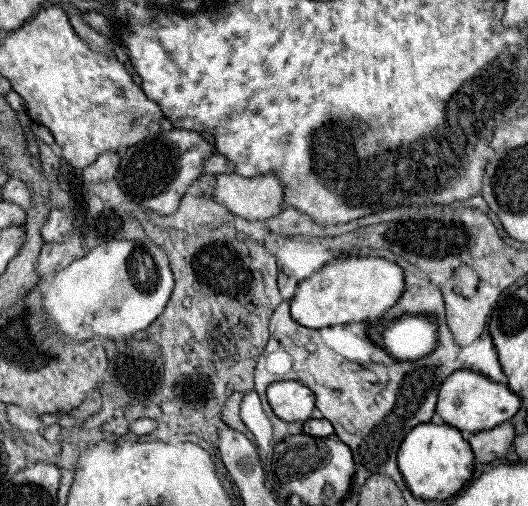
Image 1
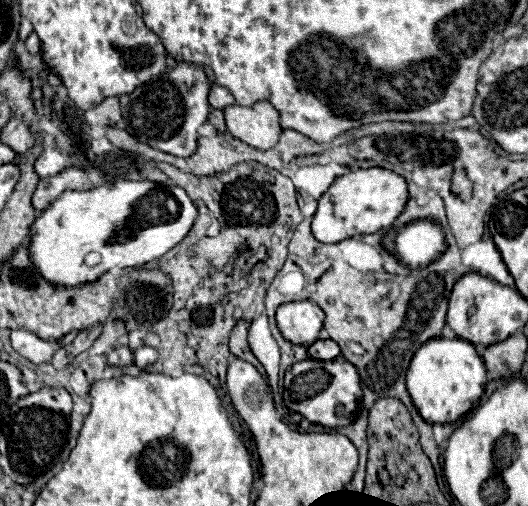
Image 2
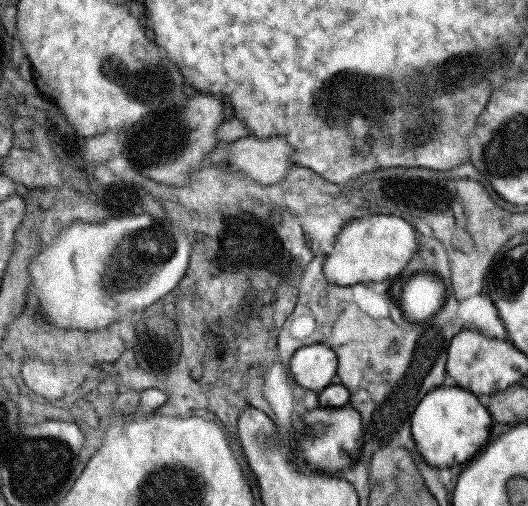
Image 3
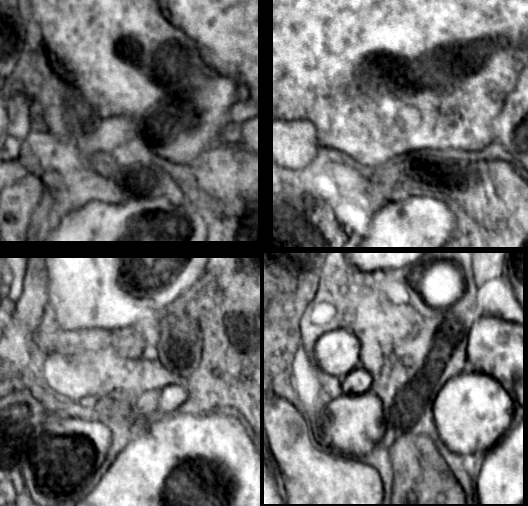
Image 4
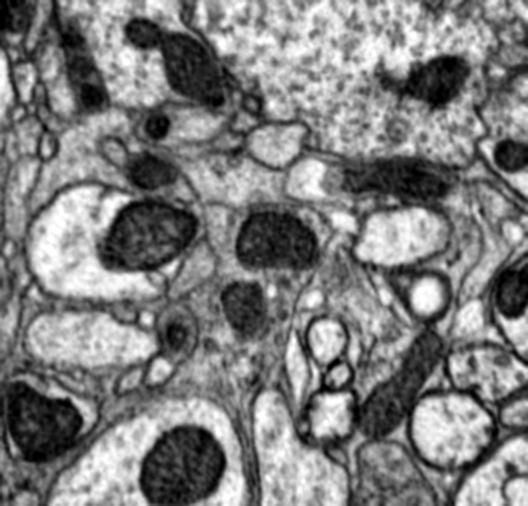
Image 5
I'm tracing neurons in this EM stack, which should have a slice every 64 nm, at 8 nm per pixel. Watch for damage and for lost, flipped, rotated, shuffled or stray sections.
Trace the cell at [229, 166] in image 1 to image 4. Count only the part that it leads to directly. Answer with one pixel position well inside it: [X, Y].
[242, 111]

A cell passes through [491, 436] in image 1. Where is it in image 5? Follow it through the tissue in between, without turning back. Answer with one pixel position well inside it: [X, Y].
[523, 413]

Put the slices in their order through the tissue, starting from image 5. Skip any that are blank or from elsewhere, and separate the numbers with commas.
5, 4, 3, 2, 1

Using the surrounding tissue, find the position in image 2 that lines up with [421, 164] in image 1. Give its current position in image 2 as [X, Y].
[407, 84]

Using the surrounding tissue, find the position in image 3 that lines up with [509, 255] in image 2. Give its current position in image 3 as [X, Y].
[507, 309]

